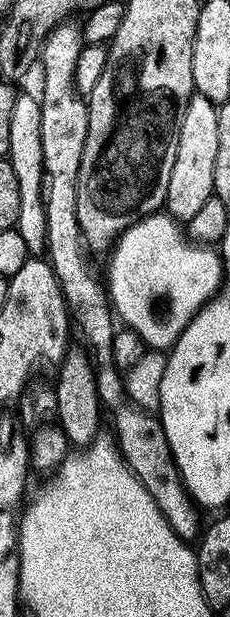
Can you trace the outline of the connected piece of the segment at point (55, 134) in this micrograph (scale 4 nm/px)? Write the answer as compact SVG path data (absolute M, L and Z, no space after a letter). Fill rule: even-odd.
M62 23L50 34L41 45L41 63L43 61L43 97L41 96L41 147L43 151L43 171L45 174L45 223L47 224L46 260L50 262L56 273L57 283L63 292L67 304L67 311L72 322L79 324L79 333L83 336L82 344L89 350L94 364L98 366L95 371L97 391L100 402L111 409L115 409L115 433L113 440L119 447L127 466L137 475L137 479L151 493L151 498L165 515L169 527L183 541L194 542L200 536L199 525L200 506L196 505L191 497L191 492L183 485L183 476L179 474L177 463L171 454L169 439L165 435L163 425L154 412L141 409L134 403L125 402L125 377L120 370L111 364L113 355L113 339L117 332L116 322L113 320L113 309L109 304L108 294L104 286L95 282L95 277L87 267L88 254L85 252L83 232L77 223L77 183L79 182L79 168L81 155L85 151L85 135L89 131L89 115L87 114L87 101L75 89L75 68L80 51L85 46L78 24Z

